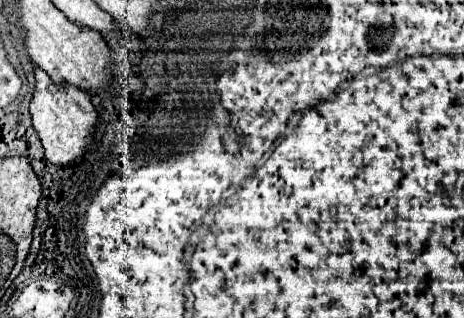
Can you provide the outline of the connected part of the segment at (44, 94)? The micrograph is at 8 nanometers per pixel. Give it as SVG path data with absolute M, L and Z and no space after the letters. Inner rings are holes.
M33 67L33 73L35 73L35 93L33 93L33 99L29 105L33 127L43 143L47 161L51 161L53 165L67 165L67 163L75 161L75 157L79 157L87 151L87 147L91 143L93 127L97 123L97 111L95 111L89 95L85 91L81 91L79 87L69 87L67 83L63 87L59 87L39 67Z

